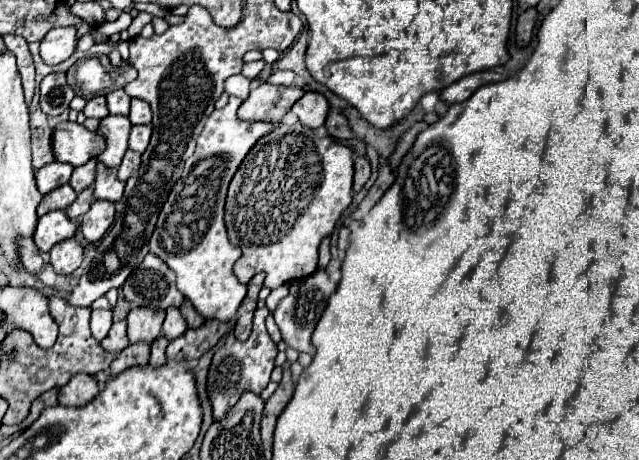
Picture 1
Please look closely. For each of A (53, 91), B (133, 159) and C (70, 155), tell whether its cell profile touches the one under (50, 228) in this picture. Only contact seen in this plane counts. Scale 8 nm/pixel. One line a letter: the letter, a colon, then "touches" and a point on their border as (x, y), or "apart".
A: apart
B: apart
C: apart

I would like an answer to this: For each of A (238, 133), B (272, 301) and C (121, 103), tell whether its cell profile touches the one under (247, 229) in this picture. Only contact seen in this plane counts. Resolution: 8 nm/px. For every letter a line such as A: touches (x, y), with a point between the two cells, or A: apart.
A: touches (224, 209)
B: touches (281, 285)
C: apart

